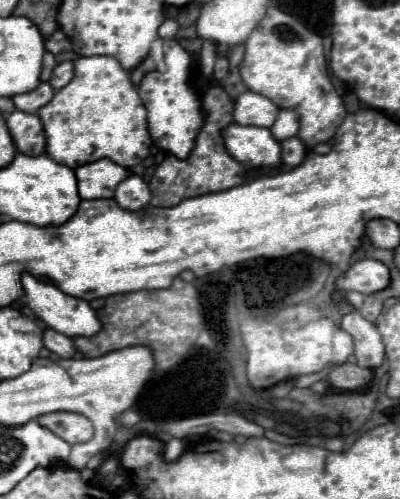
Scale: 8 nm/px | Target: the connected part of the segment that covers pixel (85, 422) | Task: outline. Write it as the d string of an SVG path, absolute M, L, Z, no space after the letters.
M52 412L38 418L38 422L64 438L68 444L88 442L92 438L92 422L76 412Z

